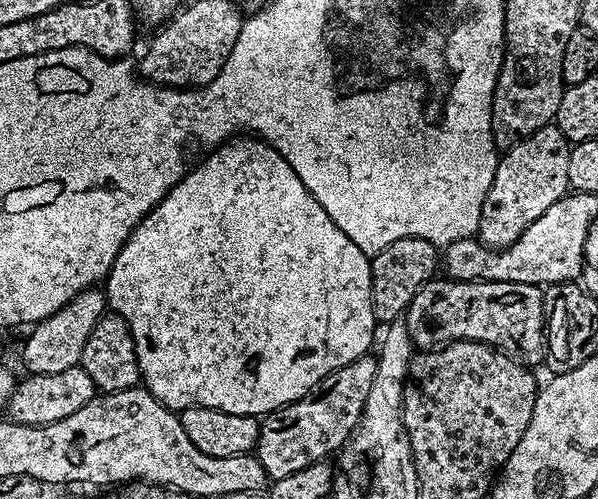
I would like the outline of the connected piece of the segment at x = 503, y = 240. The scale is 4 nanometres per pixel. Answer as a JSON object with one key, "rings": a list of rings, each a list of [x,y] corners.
{"rings":[[[552,122],[543,128],[538,128],[533,134],[529,134],[521,142],[517,142],[511,148],[506,149],[500,155],[497,174],[493,174],[493,186],[489,186],[489,194],[485,194],[485,202],[481,206],[479,218],[478,239],[482,240],[489,248],[507,248],[525,232],[553,202],[568,195],[571,183],[569,182],[569,154],[573,144],[565,138],[558,124]]]}

